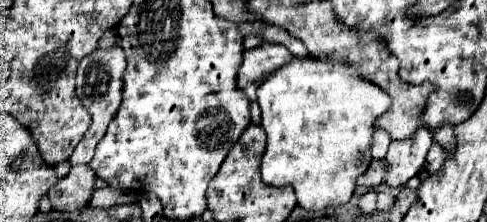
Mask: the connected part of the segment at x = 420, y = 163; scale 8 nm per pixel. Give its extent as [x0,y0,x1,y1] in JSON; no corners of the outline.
[386,128,432,188]

